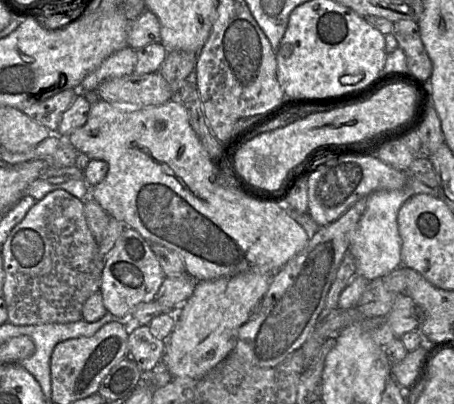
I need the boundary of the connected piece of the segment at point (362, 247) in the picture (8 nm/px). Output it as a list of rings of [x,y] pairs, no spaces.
[[[407,177],[402,190],[376,191],[367,197],[366,209],[351,238],[348,252],[354,257],[356,275],[368,282],[380,279],[401,266],[401,238],[398,231],[397,216],[401,206],[411,197],[419,194],[438,196],[435,189],[429,188],[416,178]]]

